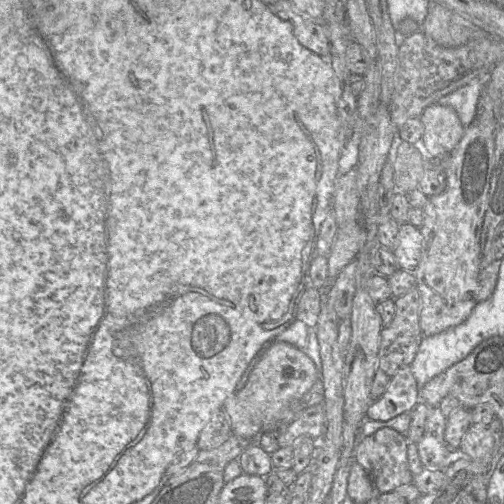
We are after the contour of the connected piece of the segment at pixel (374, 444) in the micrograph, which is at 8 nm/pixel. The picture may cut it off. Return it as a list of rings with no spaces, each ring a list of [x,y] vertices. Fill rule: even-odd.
[[[381,428],[370,436],[358,439],[354,461],[369,474],[377,493],[388,493],[402,485],[412,483],[413,475],[408,466],[407,445],[407,438],[392,428]]]

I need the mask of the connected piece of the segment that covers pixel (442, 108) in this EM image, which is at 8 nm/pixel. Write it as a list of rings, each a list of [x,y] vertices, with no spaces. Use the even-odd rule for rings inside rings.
[[[434,103],[420,115],[423,125],[422,141],[433,158],[444,158],[460,142],[465,127],[456,111],[449,106]]]

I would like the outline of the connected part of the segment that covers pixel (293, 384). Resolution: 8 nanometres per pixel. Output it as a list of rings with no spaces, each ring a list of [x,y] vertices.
[[[272,341],[261,350],[261,358],[250,373],[244,388],[234,392],[224,403],[232,434],[257,439],[260,434],[277,429],[284,411],[302,397],[319,379],[317,368],[305,352],[295,346],[280,341]]]

